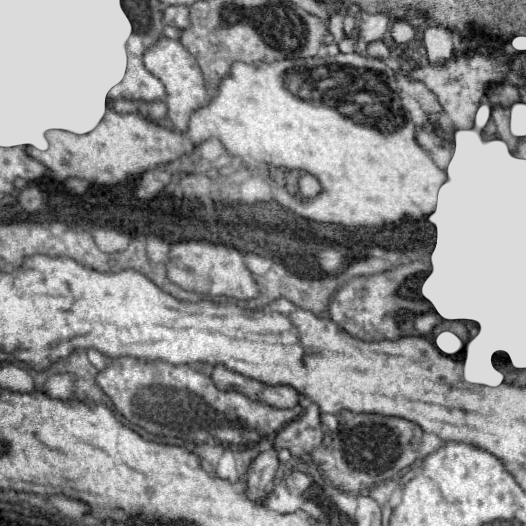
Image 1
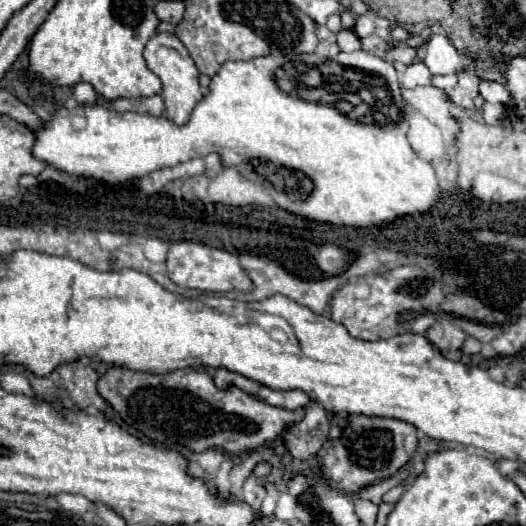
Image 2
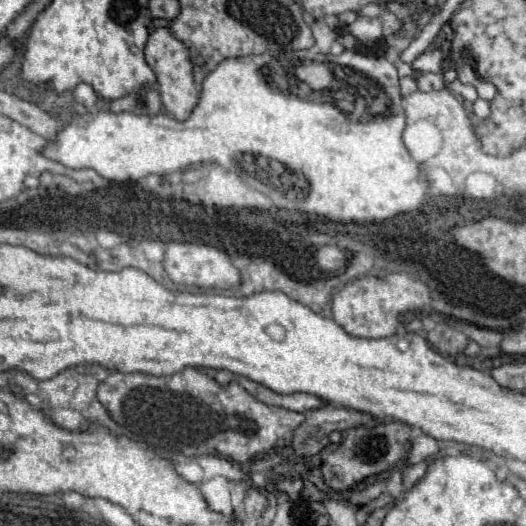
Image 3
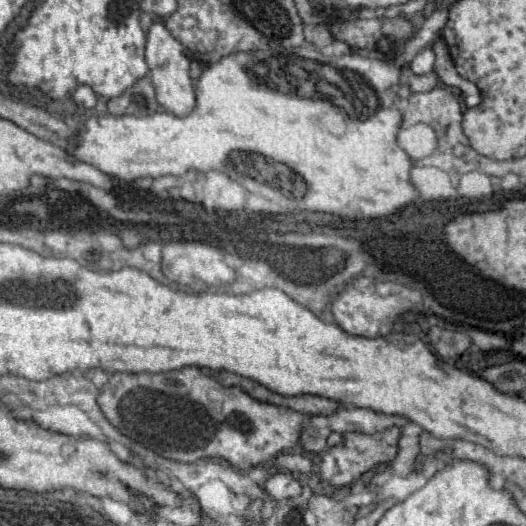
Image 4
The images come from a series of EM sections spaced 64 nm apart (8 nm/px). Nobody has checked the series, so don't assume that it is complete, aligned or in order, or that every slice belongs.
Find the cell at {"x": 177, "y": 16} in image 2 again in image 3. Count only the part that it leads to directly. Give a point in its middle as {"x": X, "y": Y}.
{"x": 161, "y": 6}

